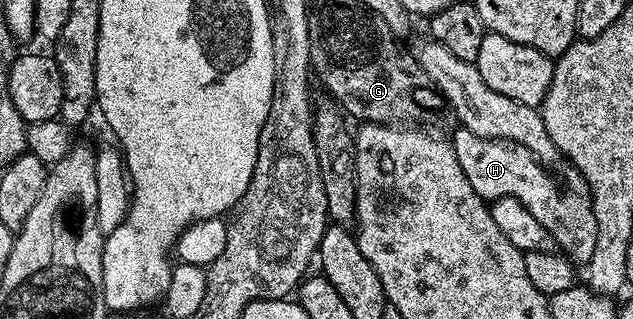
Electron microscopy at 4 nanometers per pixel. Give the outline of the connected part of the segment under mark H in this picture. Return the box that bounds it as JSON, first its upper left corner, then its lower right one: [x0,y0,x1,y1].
[451,127,598,262]

